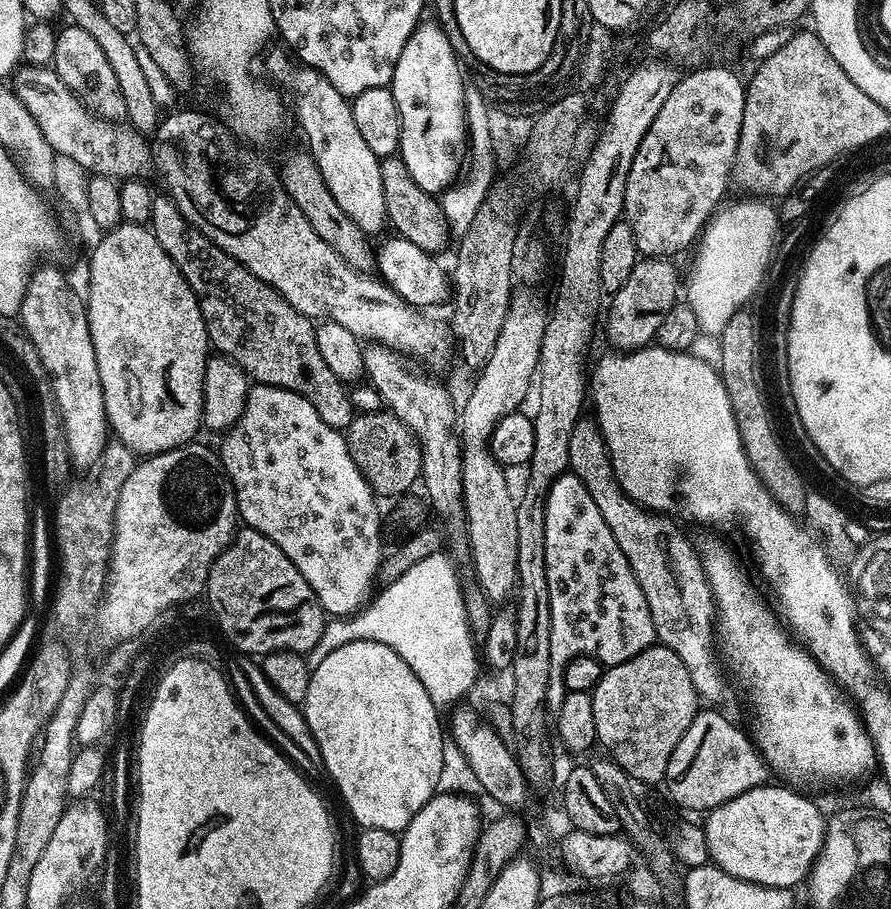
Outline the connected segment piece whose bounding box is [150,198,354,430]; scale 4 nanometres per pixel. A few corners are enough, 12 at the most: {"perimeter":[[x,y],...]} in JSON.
{"perimeter":[[171,201],[150,230],[196,295],[209,345],[326,426],[354,417],[313,321]]}

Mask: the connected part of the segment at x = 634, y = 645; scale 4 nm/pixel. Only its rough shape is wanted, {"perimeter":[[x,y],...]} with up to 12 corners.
{"perimeter":[[577,476],[544,502],[550,666],[656,640]]}

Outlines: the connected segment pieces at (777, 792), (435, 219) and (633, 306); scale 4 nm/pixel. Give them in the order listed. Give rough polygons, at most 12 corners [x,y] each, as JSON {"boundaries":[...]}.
{"boundaries":[[[765,782],[707,813],[711,863],[795,889],[825,817]],[[383,157],[382,194],[399,239],[440,254],[449,224],[441,201]],[[640,258],[611,293],[604,336],[651,345],[676,300],[676,270]]]}

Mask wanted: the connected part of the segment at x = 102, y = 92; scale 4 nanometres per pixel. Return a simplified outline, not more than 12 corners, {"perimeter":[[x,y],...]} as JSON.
{"perimeter":[[75,26],[56,34],[51,67],[94,115],[126,102],[102,46]]}

